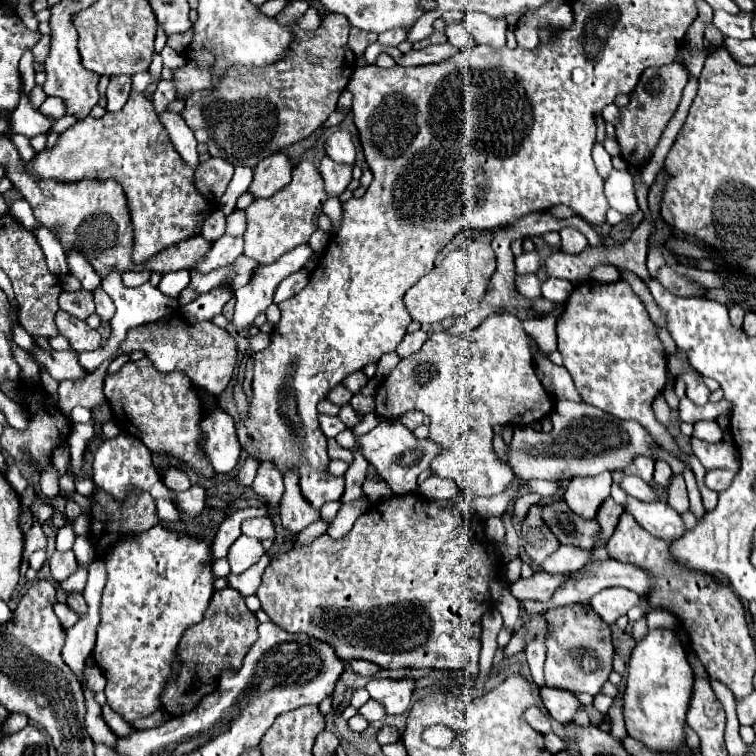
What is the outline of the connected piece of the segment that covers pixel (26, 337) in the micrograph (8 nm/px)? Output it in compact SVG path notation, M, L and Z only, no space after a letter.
M16 320L13 323L12 333L13 341L27 352L31 352L35 347L37 347L37 344L33 341L31 335L29 335Z

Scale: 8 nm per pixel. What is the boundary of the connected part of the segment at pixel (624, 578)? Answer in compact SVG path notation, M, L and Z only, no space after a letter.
M609 559L609 561L597 561L597 565L593 565L593 569L589 569L589 573L581 573L581 577L577 577L577 581L569 581L569 585L565 585L565 589L561 589L561 593L555 593L549 601L545 601L545 605L541 605L541 601L523 601L523 609L529 613L529 615L539 615L539 613L545 613L547 609L555 609L555 607L563 607L563 605L573 605L573 603L579 603L579 601L589 601L595 593L599 593L601 589L607 589L607 587L625 587L625 589L631 589L635 591L637 595L645 597L647 595L647 589L651 587L649 583L649 575L637 567L631 567L631 565L623 565L615 559Z

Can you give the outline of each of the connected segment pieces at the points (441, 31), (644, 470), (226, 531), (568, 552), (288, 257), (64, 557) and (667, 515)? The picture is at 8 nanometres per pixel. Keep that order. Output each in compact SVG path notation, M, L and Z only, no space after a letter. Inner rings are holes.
M435 19L433 23L433 33L417 43L413 43L413 49L423 49L423 47L429 47L433 43L445 43L447 37L445 37L445 21L443 19Z
M637 457L627 469L625 469L625 473L627 475L637 475L637 477L641 477L643 481L647 481L647 483L651 483L653 481L653 459L649 459L649 457Z
M247 507L247 509L241 509L241 511L237 511L237 513L233 513L231 517L227 517L227 519L221 523L221 527L219 527L219 531L217 531L215 539L213 539L213 545L211 545L213 557L215 557L215 559L225 557L225 555L227 555L227 549L231 547L231 543L241 535L241 531L239 531L241 521L243 521L245 517L261 517L263 511L265 511L265 507Z
M561 545L545 563L543 563L543 571L547 573L571 573L571 571L579 571L587 561L589 561L589 553L587 549L577 549L571 545Z
M299 245L297 249L291 249L281 259L277 259L275 263L259 265L257 273L253 273L253 281L249 281L249 285L243 285L235 293L237 305L233 323L241 329L247 329L253 323L253 319L273 303L273 293L277 285L291 273L299 271L309 261L311 255L313 251L309 245Z
M55 551L53 557L49 559L49 565L51 565L51 575L57 583L65 581L71 573L77 571L77 561L75 561L73 551L65 551L65 553Z
M627 497L623 509L635 517L635 521L647 529L651 535L665 539L665 541L677 541L685 529L681 525L679 513L675 513L665 501L657 503L643 503L635 497Z

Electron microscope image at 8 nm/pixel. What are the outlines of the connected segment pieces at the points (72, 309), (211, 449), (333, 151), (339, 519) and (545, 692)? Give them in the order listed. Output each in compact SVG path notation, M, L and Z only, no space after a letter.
M85 289L79 291L63 291L59 297L59 307L67 313L71 313L77 319L87 319L91 313L95 313L93 295Z
M213 409L201 423L203 427L203 451L209 457L215 471L233 471L241 457L241 445L235 435L235 421L231 415Z
M349 131L331 133L329 139L325 141L325 153L337 163L353 165L355 163L355 145L351 141L351 133Z
M361 497L361 499L355 501L355 503L345 503L345 505L341 505L337 517L333 519L333 523L331 523L329 529L327 529L329 537L333 537L333 539L345 537L345 533L349 533L349 529L353 527L353 521L361 515L363 507L367 507L367 503L369 503L367 497Z
M541 687L539 695L541 695L541 701L543 701L547 713L563 725L571 723L575 711L581 707L581 703L569 691L563 691L563 689Z

